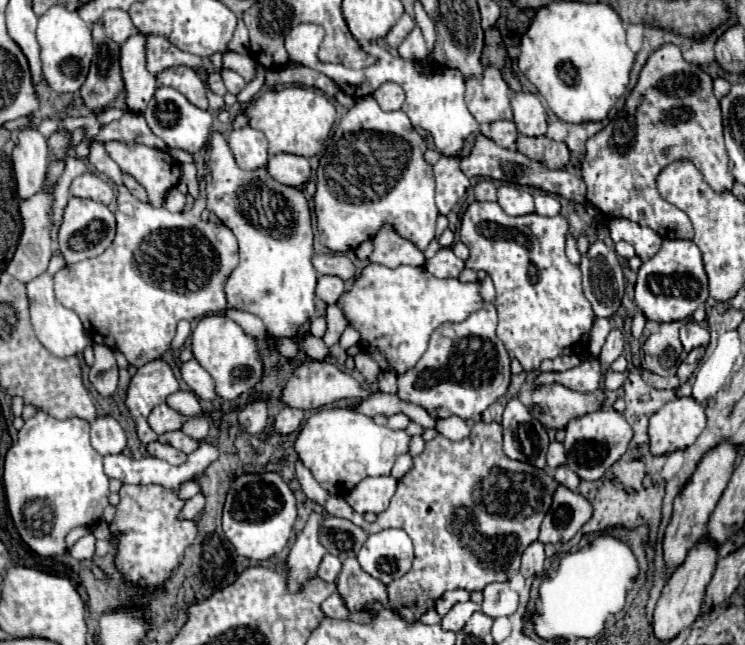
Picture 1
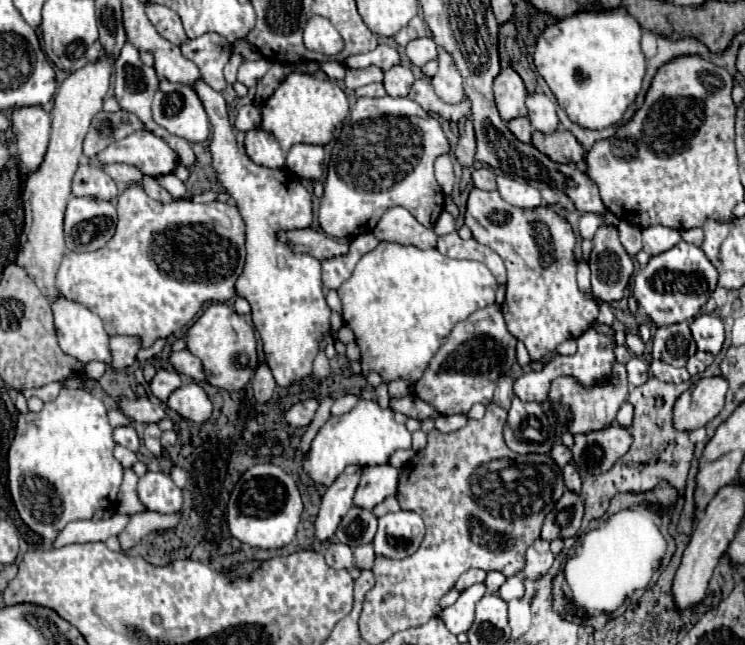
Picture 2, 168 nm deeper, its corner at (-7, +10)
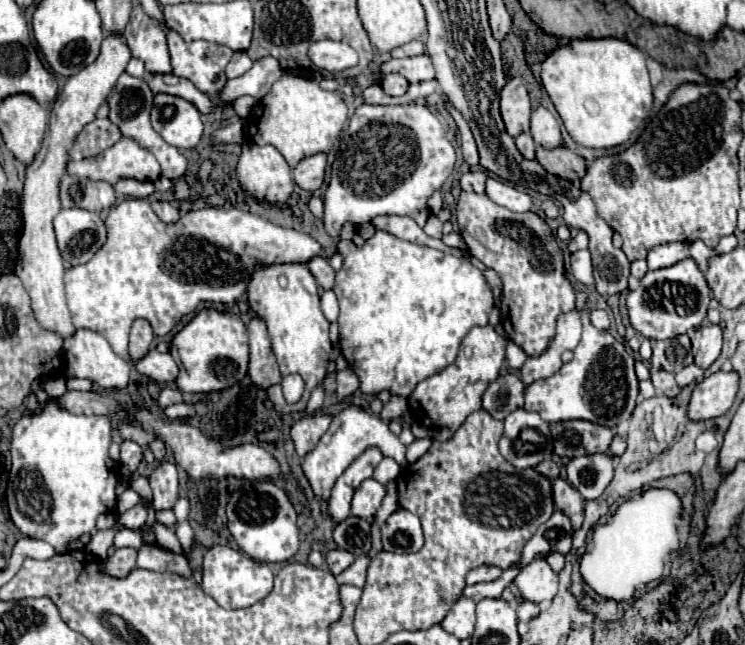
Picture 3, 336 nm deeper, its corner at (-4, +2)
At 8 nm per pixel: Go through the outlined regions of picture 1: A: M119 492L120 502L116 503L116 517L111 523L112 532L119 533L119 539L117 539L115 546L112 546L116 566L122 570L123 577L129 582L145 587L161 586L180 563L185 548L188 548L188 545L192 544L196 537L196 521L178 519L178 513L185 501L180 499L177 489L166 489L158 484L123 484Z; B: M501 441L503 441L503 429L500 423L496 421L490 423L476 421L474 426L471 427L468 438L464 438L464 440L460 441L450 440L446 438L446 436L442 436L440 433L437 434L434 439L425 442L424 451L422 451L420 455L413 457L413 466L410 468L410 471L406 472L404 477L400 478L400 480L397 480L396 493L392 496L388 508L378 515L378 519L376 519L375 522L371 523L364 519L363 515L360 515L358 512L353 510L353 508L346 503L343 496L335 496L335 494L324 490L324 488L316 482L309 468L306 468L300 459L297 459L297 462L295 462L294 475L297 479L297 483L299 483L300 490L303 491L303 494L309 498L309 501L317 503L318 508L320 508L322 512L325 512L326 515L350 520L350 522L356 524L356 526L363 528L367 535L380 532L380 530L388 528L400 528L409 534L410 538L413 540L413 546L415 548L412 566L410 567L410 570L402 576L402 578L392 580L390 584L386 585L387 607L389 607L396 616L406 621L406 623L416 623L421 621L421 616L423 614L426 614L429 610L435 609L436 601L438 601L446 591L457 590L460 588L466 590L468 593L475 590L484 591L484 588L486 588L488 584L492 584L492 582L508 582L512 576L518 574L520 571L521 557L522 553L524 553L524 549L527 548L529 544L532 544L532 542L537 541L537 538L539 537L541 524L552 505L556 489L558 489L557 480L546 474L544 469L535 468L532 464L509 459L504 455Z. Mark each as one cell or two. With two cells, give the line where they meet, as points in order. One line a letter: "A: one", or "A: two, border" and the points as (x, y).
A: one
B: one

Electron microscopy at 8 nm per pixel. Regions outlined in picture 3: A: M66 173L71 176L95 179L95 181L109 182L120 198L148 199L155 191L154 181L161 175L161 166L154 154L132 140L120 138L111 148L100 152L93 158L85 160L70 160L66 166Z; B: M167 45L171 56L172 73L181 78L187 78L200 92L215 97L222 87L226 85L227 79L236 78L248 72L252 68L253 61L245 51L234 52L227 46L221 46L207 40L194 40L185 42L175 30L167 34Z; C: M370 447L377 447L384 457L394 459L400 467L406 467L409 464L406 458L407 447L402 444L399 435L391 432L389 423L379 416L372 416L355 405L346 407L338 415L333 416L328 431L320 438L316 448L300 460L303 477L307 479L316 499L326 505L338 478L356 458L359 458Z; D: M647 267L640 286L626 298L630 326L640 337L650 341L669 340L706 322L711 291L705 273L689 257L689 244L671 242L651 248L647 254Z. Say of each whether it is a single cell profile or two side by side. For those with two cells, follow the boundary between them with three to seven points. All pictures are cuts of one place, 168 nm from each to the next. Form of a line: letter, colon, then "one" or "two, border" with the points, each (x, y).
A: two, border (152, 183), (126, 177), (119, 179), (113, 185)
B: two, border (234, 52), (224, 68), (224, 74), (227, 78)
C: one
D: two, border (688, 257), (680, 259), (667, 267), (648, 271)

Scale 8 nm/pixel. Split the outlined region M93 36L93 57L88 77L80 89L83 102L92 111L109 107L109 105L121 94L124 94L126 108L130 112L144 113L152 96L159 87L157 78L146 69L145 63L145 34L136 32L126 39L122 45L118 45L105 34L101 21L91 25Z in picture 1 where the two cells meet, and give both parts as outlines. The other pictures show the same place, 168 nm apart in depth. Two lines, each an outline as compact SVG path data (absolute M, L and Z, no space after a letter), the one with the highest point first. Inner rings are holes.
M101 21L91 25L93 57L88 77L80 89L83 102L92 111L109 107L124 91L121 80L120 50L114 40L105 34Z
M136 32L121 45L120 68L126 108L130 112L144 113L159 87L157 78L146 69L145 34Z

